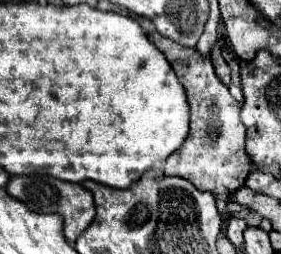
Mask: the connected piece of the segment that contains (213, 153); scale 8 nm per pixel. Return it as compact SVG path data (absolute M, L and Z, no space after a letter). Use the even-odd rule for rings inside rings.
M136 17L136 21L150 35L152 43L170 61L178 81L186 89L188 103L190 103L188 139L176 153L172 153L168 157L164 173L184 177L184 179L192 181L198 189L210 191L214 195L218 195L218 193L232 195L234 191L238 191L244 185L248 173L252 171L252 161L244 151L246 127L240 121L240 103L230 95L228 87L218 81L210 57L204 57L196 49L188 49L166 37L160 37L158 31L154 29L154 25L144 17Z

